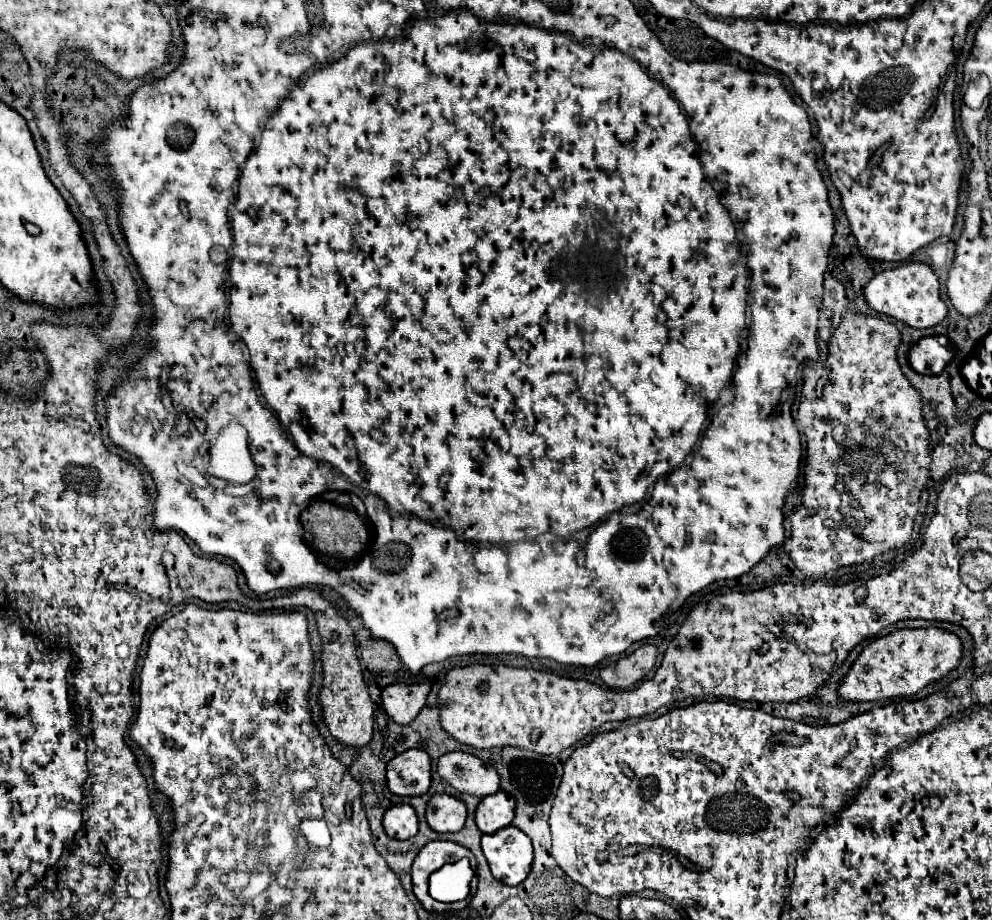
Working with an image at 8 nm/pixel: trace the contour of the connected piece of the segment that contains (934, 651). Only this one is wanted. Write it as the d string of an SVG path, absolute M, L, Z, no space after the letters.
M900 629L870 641L852 663L850 671L838 685L838 695L846 701L876 701L890 697L916 695L928 683L944 677L960 663L962 643L954 633L928 629Z

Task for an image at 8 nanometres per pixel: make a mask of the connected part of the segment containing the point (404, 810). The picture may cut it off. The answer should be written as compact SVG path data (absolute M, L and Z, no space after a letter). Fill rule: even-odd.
M394 805L384 813L384 831L392 839L410 839L418 831L418 817L410 805Z

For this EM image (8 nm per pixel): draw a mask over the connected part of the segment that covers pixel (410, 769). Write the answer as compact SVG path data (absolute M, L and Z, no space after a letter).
M408 749L386 765L386 783L394 795L424 795L430 787L430 757L424 749Z

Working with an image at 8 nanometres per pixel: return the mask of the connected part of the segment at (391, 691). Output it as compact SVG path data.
M430 681L414 685L394 683L382 689L382 707L392 721L408 725L424 707L428 693L430 693Z

